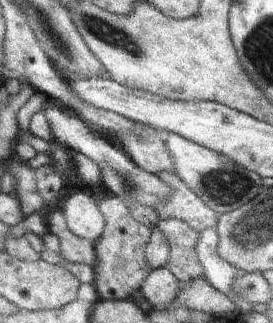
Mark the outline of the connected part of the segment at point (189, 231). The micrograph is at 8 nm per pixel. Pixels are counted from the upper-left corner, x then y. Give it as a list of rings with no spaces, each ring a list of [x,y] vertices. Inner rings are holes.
[[[162,219],[156,222],[156,227],[170,243],[170,255],[165,268],[185,283],[204,277],[204,268],[196,255],[196,241],[200,230],[188,227],[180,219]]]

